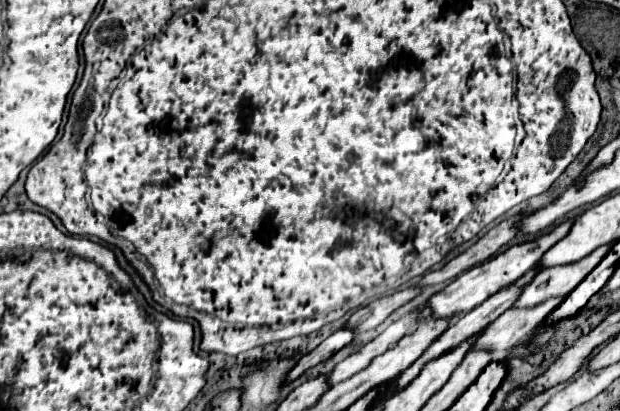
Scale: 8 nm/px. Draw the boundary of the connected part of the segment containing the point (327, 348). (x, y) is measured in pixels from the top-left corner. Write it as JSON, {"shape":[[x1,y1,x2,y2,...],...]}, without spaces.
{"shape":[[347,328,337,330,335,334,331,334,331,336,329,336,327,340,323,340,315,350,311,350,309,354,305,354,305,356,295,364,295,368,287,374,285,384,289,384,289,382,297,380,305,370,309,370,309,368,317,366,319,362,327,360,329,356,333,356,333,354,335,354,337,350,341,350,347,342,351,342,351,340,353,340,353,336,355,336,355,332,353,332,353,330,347,330]]}

